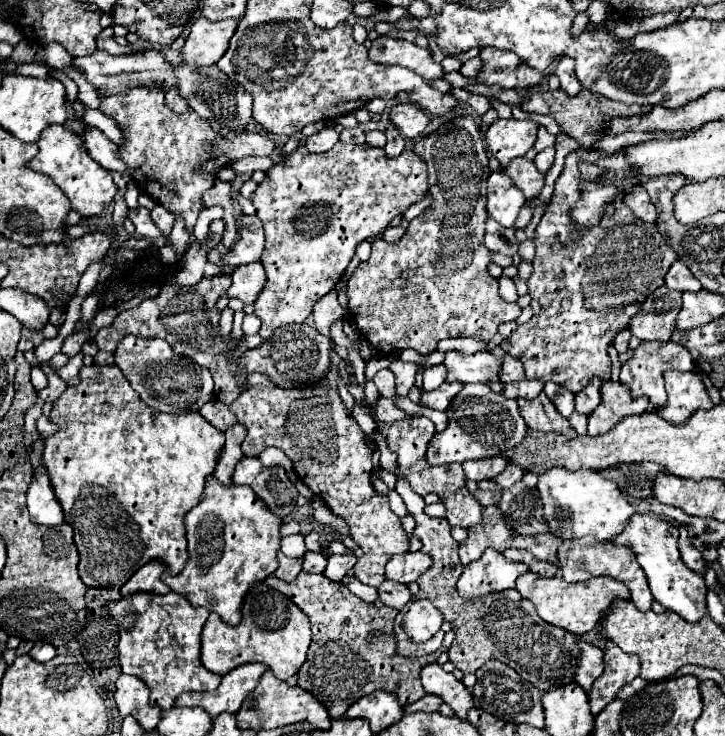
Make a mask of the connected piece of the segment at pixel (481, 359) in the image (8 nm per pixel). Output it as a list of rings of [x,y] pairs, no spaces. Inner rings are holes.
[[[448,352],[444,366],[448,370],[448,382],[482,382],[490,384],[500,380],[502,362],[494,358],[490,352],[476,352],[476,354],[462,354],[462,352]]]

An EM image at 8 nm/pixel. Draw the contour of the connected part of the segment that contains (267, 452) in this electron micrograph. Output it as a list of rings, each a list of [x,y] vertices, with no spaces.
[[[268,447],[261,453],[259,458],[264,467],[282,466],[282,468],[286,468],[286,473],[293,484],[298,481],[299,478],[294,472],[291,460],[282,450],[278,450],[276,447]]]

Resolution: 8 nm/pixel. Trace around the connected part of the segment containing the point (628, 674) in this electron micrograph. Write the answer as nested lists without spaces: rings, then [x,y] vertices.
[[[606,642],[606,654],[604,654],[604,674],[594,682],[588,698],[590,698],[590,710],[596,716],[604,710],[608,702],[614,700],[620,686],[632,682],[640,674],[640,660],[634,654],[622,652],[612,642]]]

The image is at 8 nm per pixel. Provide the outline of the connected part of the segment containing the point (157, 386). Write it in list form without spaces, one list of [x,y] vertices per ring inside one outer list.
[[[124,336],[114,356],[116,356],[116,366],[128,378],[130,386],[154,410],[170,412],[170,414],[200,412],[200,408],[206,402],[214,400],[214,380],[210,370],[198,366],[186,356],[176,354],[172,346],[162,338]]]

